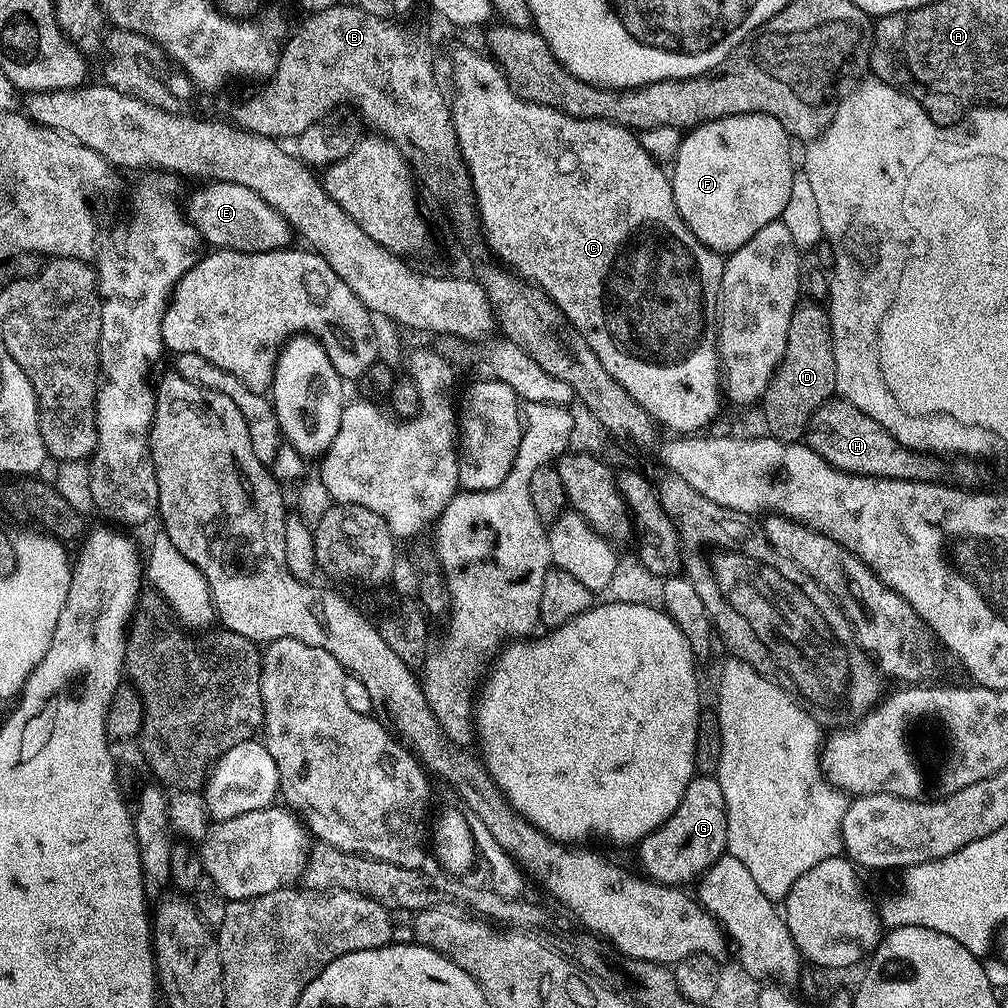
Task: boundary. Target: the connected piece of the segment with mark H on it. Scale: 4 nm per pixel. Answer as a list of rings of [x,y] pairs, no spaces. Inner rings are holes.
[[[834,398],[819,409],[813,417],[822,428],[809,425],[806,434],[808,447],[814,449],[818,455],[826,454],[826,461],[835,468],[841,468],[844,472],[856,472],[859,476],[879,476],[887,480],[932,480],[932,464],[927,455],[907,448],[900,452],[890,438],[886,438],[888,431],[874,422],[858,406],[848,403],[843,398]],[[826,432],[834,432],[826,438]]]

